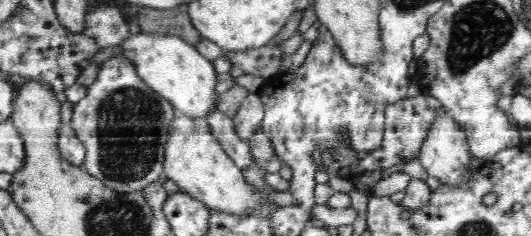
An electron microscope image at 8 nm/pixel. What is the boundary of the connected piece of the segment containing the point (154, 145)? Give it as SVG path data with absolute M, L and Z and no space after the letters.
M114 56L98 64L96 75L87 86L86 96L73 105L73 112L71 128L86 148L81 167L100 180L106 188L121 195L131 195L142 192L163 175L166 159L164 145L171 141L171 133L180 117L180 111L168 98L142 81L135 71L134 64L127 57Z

